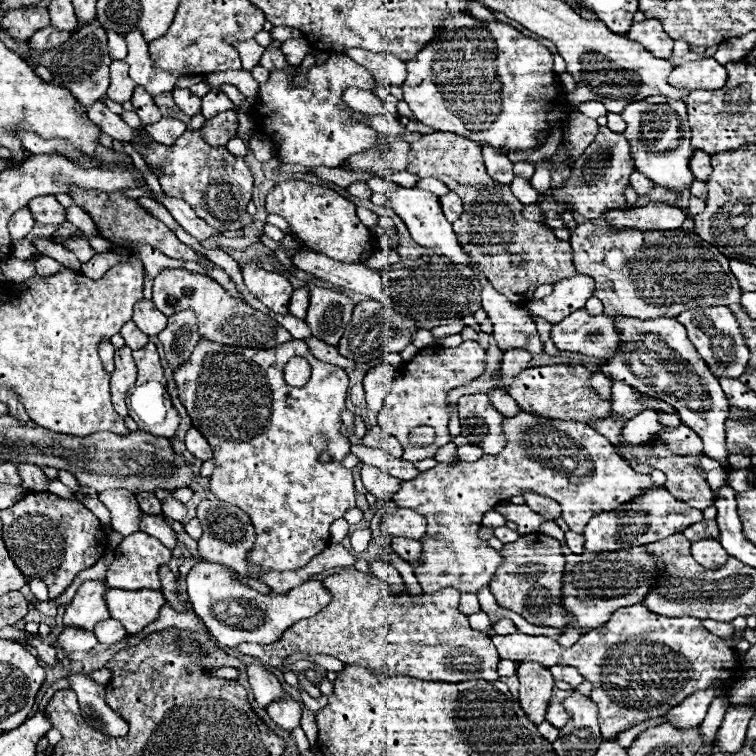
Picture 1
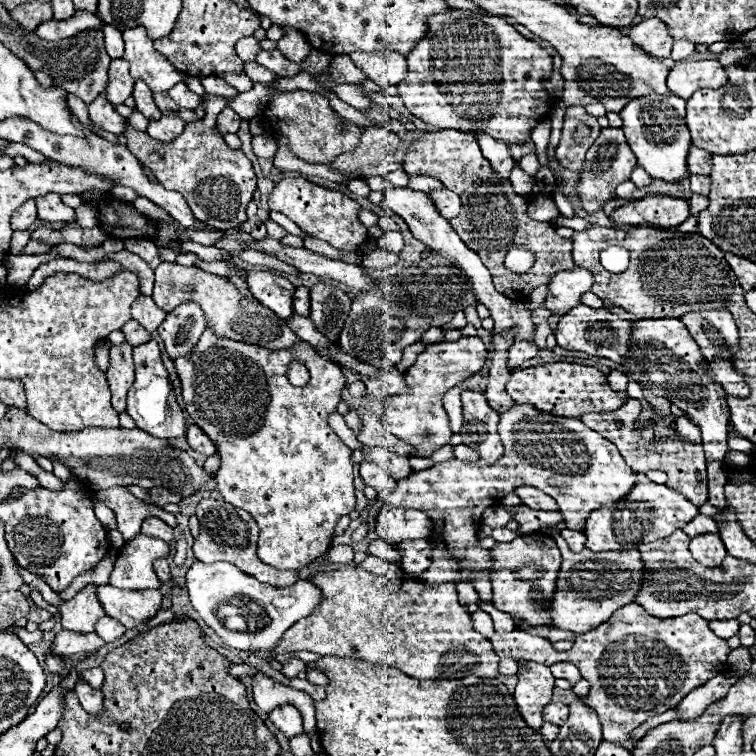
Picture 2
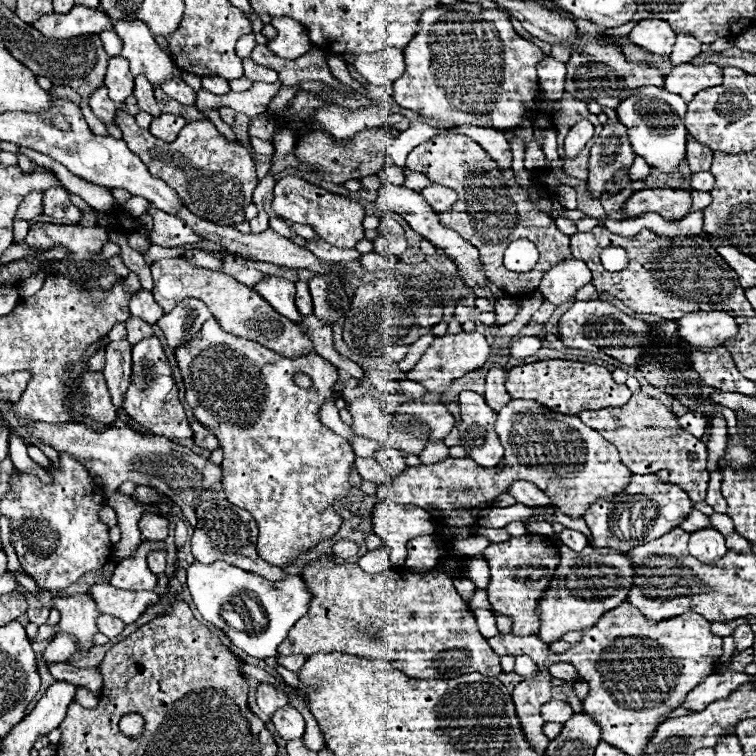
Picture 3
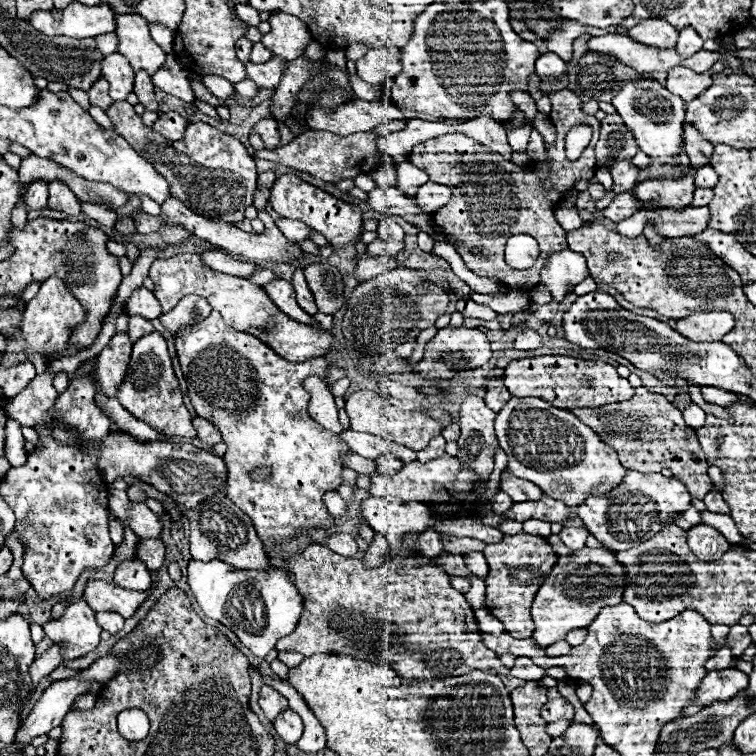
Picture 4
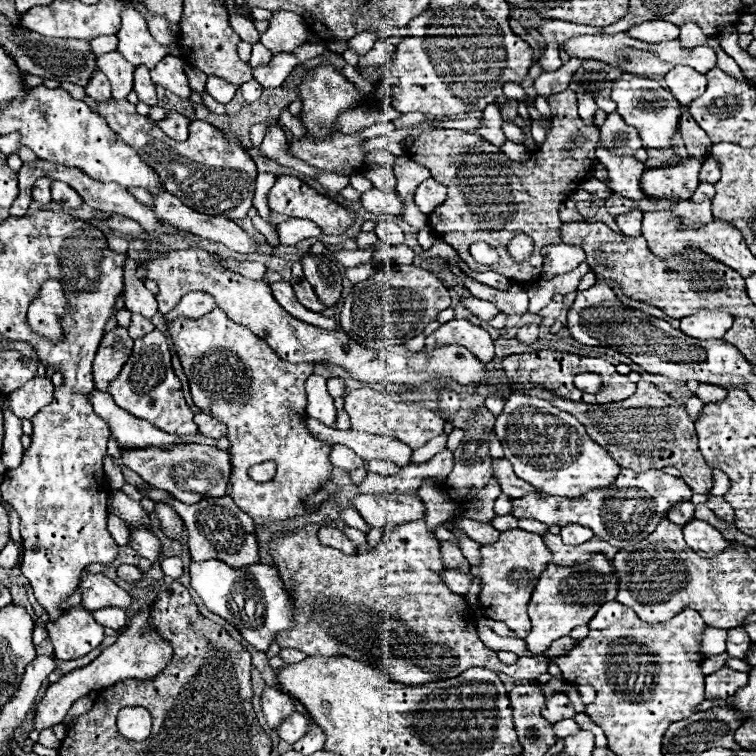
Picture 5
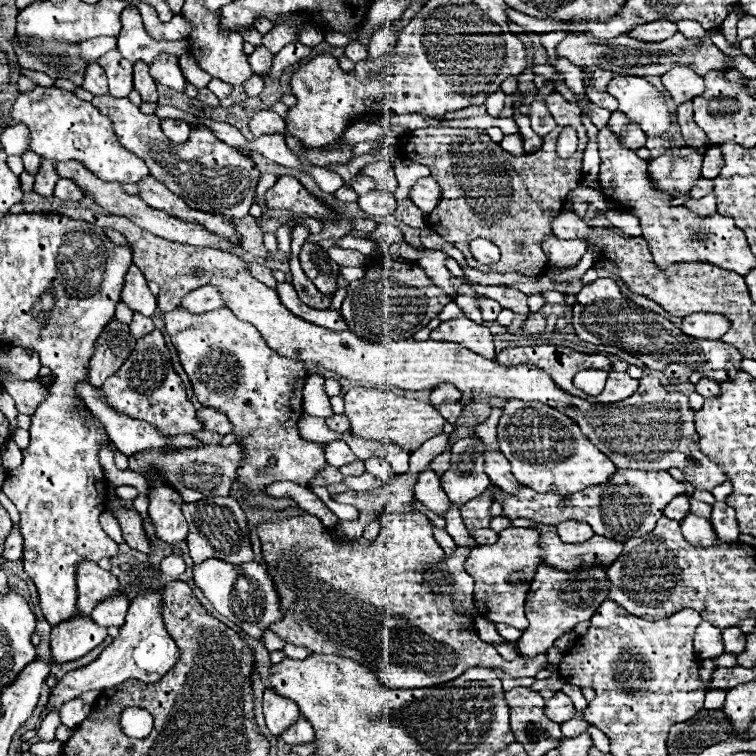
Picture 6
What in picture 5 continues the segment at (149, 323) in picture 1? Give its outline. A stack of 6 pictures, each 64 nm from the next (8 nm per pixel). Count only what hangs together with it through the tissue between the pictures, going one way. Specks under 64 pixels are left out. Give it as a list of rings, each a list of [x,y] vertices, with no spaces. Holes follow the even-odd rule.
[[[128,258],[124,262],[124,280],[126,280],[126,310],[132,314],[142,314],[144,318],[152,318],[158,312],[158,304],[154,294],[144,286],[142,280],[136,280],[136,260]]]

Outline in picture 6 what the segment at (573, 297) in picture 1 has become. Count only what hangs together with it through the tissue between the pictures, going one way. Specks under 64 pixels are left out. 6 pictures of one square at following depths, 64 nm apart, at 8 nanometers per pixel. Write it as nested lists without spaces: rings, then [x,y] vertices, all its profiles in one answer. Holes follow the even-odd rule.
[[[550,236],[542,242],[542,250],[548,256],[548,268],[568,268],[580,262],[582,254],[586,252],[586,242],[576,240],[560,240],[556,236]]]

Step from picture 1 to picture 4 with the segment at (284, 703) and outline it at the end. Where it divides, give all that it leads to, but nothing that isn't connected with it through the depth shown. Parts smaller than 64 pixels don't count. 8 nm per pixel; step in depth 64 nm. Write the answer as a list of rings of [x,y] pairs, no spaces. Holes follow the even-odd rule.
[[[288,708],[288,712],[280,712],[280,716],[274,720],[274,728],[278,732],[278,736],[286,742],[286,744],[294,744],[300,740],[302,732],[304,732],[304,724],[302,718]]]

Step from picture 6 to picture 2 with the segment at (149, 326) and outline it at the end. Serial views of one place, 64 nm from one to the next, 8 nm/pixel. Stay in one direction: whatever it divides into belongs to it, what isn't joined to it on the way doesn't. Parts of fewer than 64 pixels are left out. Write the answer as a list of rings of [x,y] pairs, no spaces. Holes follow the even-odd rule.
[[[128,320],[128,324],[124,324],[122,332],[124,332],[126,342],[130,346],[140,346],[140,344],[146,344],[150,340],[150,332],[140,328],[140,324],[136,320]]]

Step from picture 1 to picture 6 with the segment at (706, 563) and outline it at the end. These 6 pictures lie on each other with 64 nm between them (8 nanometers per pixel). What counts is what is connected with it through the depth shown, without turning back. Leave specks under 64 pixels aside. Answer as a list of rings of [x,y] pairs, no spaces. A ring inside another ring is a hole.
[[[688,514],[682,522],[682,534],[684,538],[690,542],[690,544],[704,544],[704,546],[716,546],[720,544],[716,540],[716,534],[712,532],[712,524],[710,520],[702,518],[702,516],[696,516],[696,514]]]

